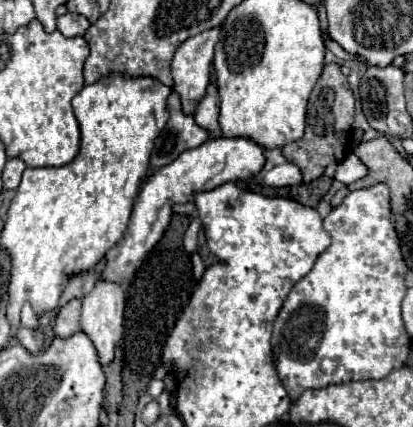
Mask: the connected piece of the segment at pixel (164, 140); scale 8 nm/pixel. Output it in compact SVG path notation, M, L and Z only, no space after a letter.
M175 92L169 96L169 110L171 110L171 118L169 118L167 126L163 128L163 132L157 136L155 148L151 154L153 168L167 166L181 152L185 152L189 148L197 148L209 140L207 130L199 128L195 124L193 116L187 116L181 112L181 100Z

